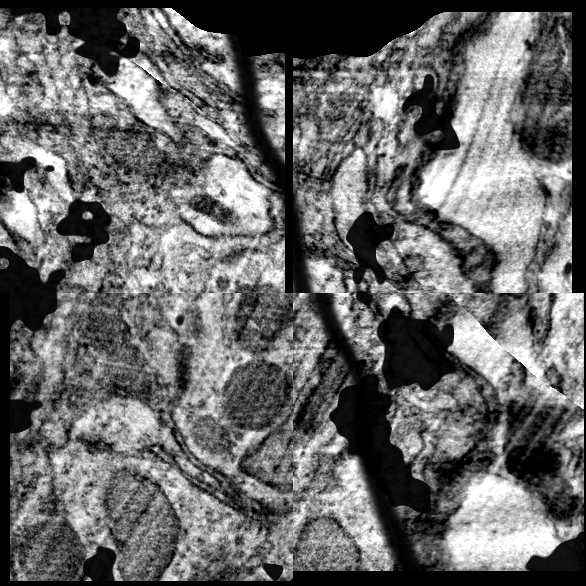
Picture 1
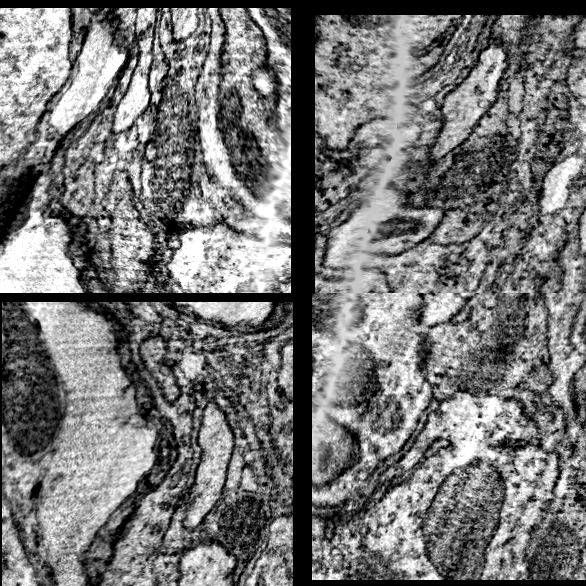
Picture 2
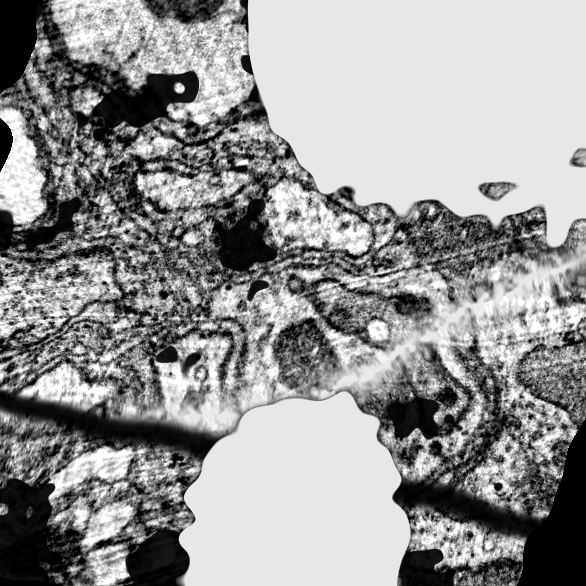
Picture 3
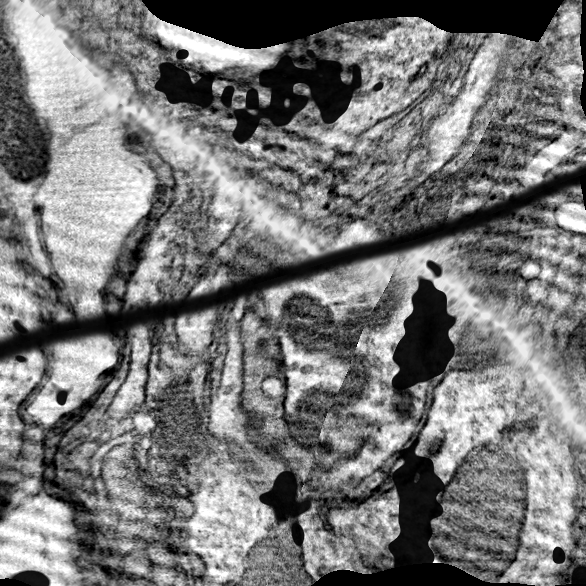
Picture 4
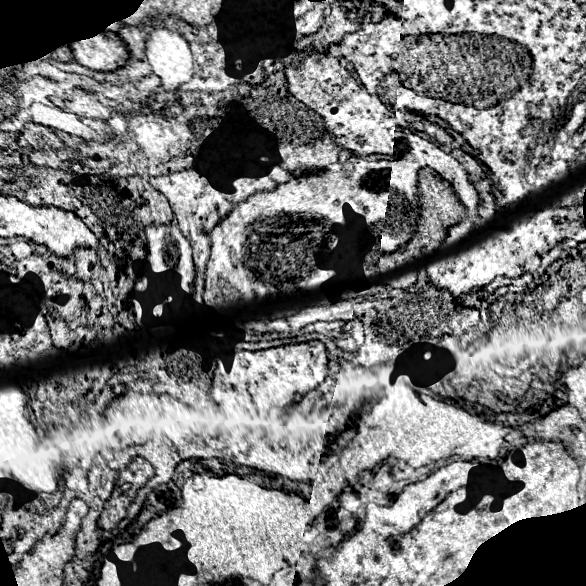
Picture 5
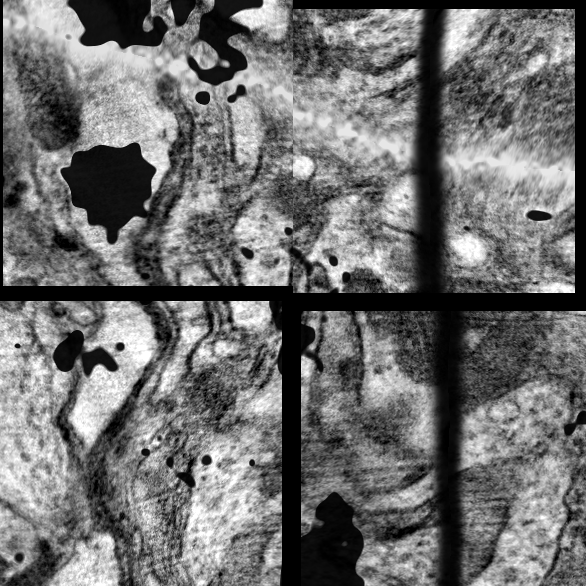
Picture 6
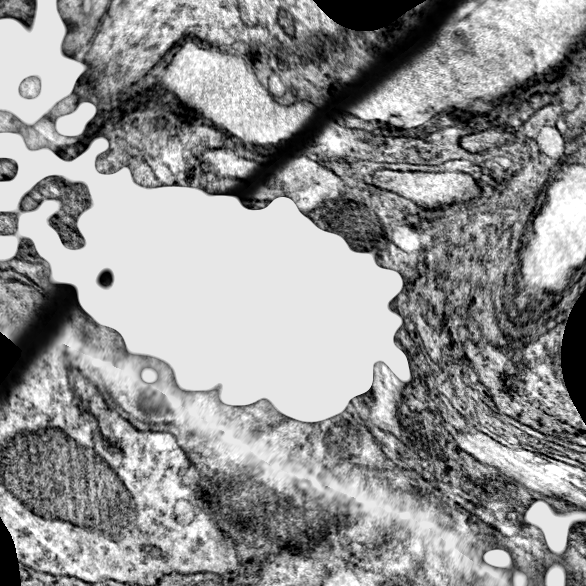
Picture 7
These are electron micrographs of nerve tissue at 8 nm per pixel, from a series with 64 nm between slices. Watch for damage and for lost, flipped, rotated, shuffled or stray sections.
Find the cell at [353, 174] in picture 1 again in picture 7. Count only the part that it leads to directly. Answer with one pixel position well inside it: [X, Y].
[430, 191]

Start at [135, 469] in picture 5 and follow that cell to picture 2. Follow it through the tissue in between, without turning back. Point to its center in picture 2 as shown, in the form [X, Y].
[153, 353]

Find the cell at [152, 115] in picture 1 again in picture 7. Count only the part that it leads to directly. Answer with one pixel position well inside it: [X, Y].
[548, 476]

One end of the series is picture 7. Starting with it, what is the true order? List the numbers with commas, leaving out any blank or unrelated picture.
7, 6, 5, 4, 3, 2, 1

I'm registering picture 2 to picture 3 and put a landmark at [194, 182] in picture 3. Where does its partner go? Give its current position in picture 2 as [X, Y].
[209, 464]

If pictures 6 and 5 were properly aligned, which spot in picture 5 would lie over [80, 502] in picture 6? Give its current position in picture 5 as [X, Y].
[552, 425]

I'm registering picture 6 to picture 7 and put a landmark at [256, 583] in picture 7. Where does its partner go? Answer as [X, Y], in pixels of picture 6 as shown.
[585, 355]

